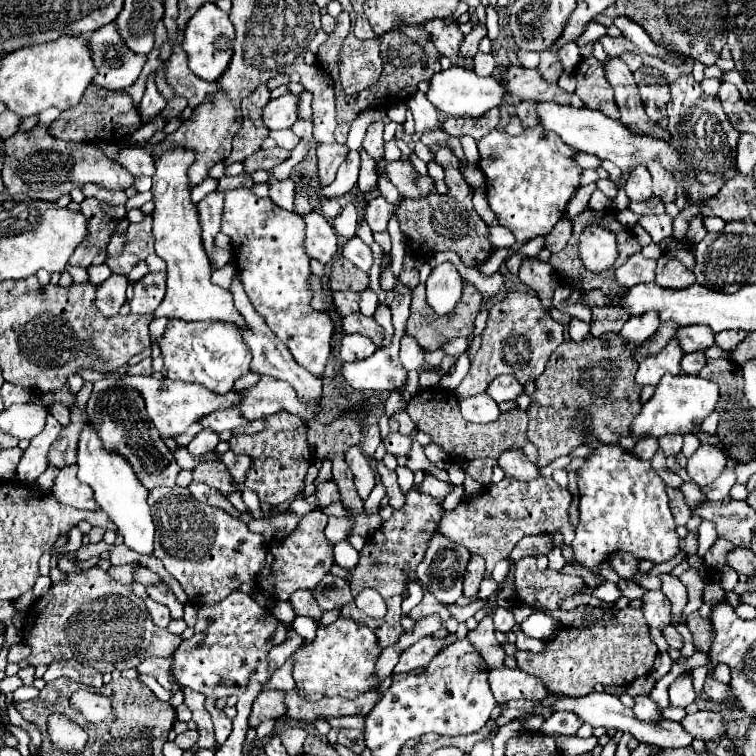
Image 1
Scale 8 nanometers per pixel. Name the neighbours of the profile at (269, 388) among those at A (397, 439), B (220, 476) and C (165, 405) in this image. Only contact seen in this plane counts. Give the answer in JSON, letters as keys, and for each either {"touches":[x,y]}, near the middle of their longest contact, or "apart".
{"A":"apart","B":"apart","C":{"touches":[241,399]}}

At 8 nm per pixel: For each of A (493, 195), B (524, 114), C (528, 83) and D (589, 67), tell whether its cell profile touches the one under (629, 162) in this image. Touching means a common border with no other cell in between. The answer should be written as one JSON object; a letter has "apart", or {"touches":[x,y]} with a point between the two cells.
{"A":{"touches":[558,136]},"B":{"touches":[537,113]},"C":{"touches":[554,102]},"D":{"touches":[603,113]}}

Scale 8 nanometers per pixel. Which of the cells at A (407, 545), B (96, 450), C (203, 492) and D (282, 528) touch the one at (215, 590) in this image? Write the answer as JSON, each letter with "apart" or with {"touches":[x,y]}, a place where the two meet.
{"A":"apart","B":{"touches":[152,520]},"C":{"touches":[212,506]},"D":{"touches":[255,532]}}

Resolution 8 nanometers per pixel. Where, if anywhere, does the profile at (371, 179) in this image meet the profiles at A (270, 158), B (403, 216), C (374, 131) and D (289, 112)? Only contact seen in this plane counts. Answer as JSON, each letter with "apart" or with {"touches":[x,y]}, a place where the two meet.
{"A":"apart","B":"apart","C":{"touches":[368,154]},"D":"apart"}

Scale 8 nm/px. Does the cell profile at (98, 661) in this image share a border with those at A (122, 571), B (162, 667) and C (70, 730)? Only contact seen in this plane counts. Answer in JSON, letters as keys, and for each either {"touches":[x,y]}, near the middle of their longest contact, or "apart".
{"A":{"touches":[116,580]},"B":{"touches":[152,656]},"C":"apart"}

